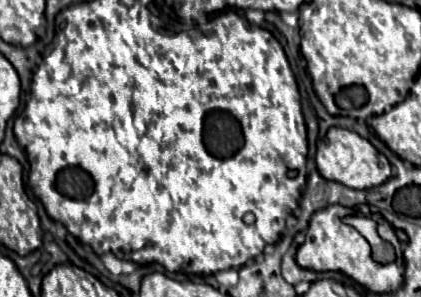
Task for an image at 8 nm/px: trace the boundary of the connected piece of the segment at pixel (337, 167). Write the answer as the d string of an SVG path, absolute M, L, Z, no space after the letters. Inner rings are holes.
M329 128L325 140L317 148L317 170L323 178L339 182L343 186L355 188L355 190L369 190L375 188L391 176L391 164L389 160L373 148L373 144L365 138L361 138L357 132L347 128Z

